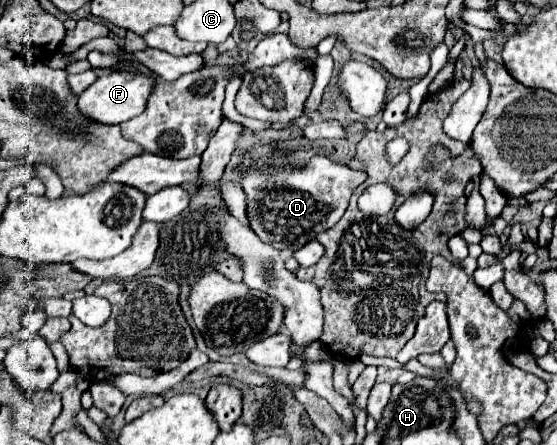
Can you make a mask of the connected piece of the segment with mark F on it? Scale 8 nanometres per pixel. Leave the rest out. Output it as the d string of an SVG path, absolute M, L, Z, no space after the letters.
M127 70L109 72L105 76L97 78L97 82L93 82L83 94L77 96L79 112L87 120L97 122L97 124L121 124L143 112L143 108L147 104L147 96L151 94L153 86L155 86L155 80L141 72L127 72Z

